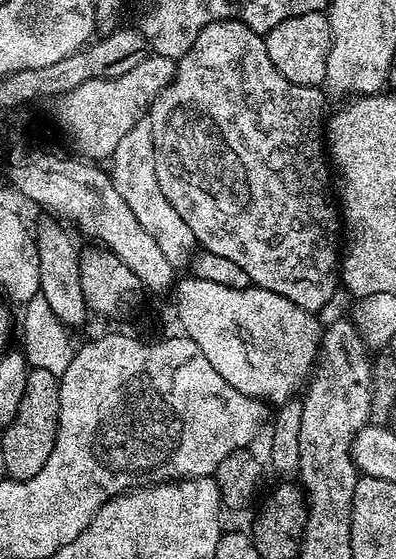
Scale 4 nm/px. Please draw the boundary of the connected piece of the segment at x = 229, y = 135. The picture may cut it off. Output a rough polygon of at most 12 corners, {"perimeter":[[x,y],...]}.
{"perimeter":[[237,20],[149,108],[204,252],[318,313],[341,215],[324,92]]}

